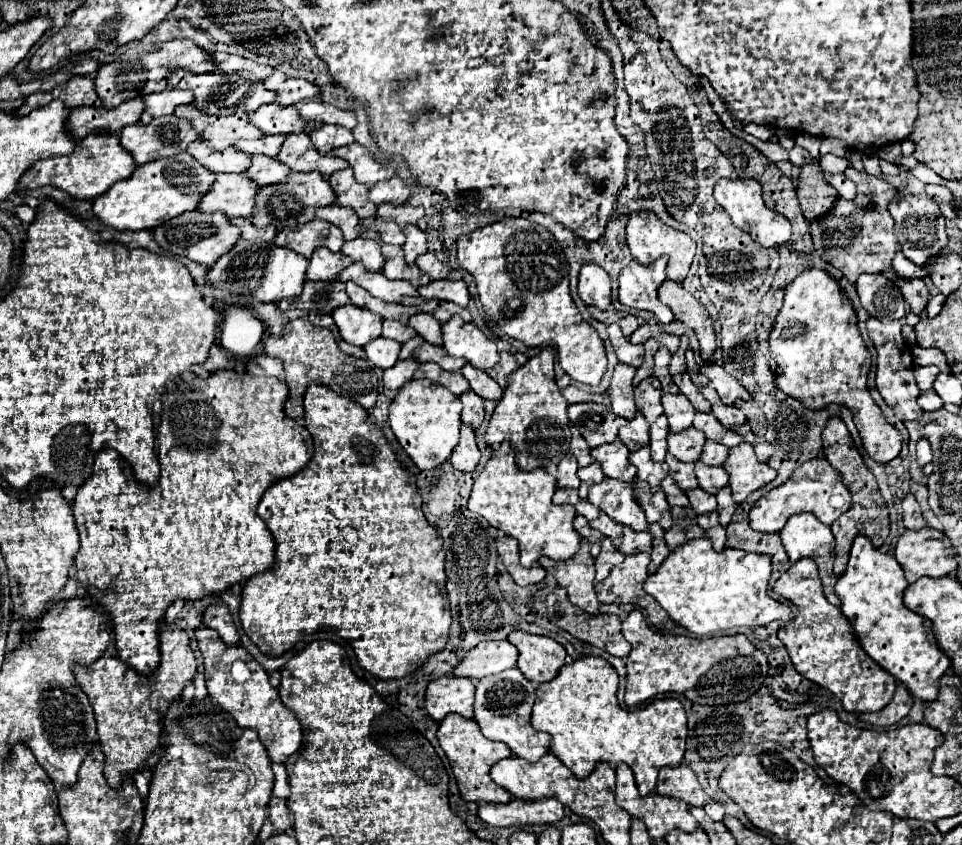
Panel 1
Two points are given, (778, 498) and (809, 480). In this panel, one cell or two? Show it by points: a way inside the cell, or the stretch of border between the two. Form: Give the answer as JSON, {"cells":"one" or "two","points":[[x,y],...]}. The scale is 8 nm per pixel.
{"cells":"one","points":[[793,488]]}

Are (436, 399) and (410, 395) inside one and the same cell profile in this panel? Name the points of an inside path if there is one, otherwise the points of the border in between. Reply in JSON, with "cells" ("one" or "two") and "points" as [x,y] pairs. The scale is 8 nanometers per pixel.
{"cells":"one","points":[[423,396]]}

